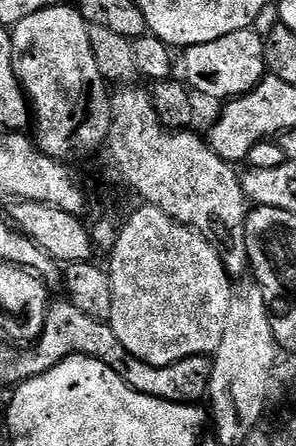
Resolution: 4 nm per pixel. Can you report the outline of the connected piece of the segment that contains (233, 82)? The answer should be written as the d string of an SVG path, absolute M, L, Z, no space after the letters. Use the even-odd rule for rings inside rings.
M254 29L233 32L229 36L221 36L221 40L213 40L209 44L197 44L186 47L184 58L181 58L181 70L187 73L185 82L196 95L204 94L207 98L223 98L230 100L250 93L263 81L269 70L269 50L265 45L265 38L255 34Z

